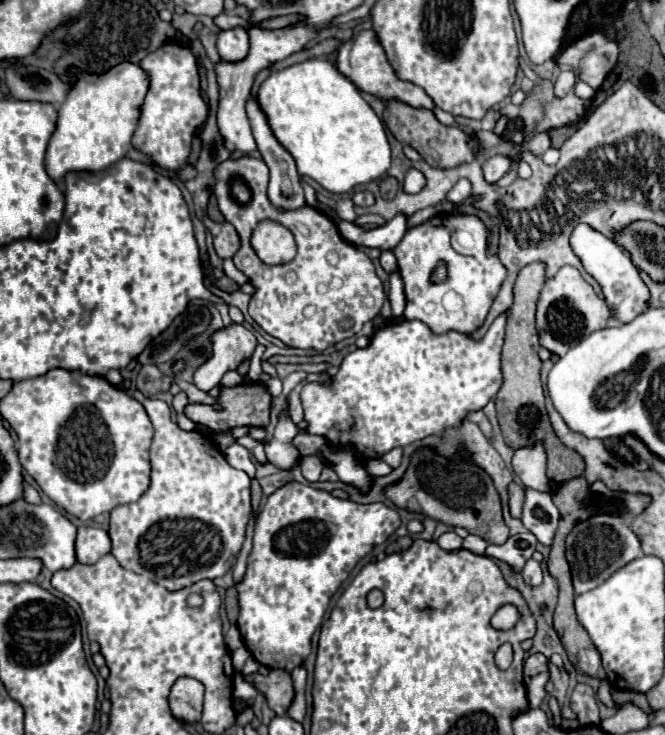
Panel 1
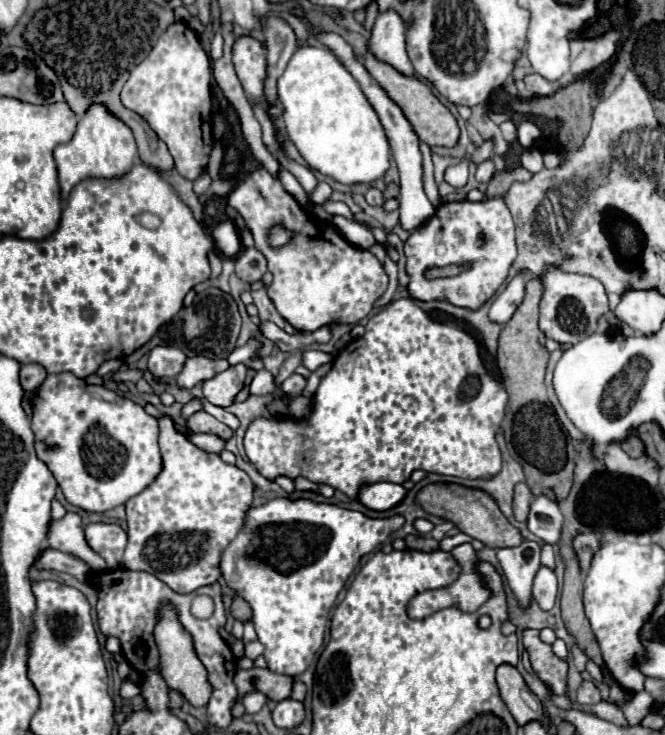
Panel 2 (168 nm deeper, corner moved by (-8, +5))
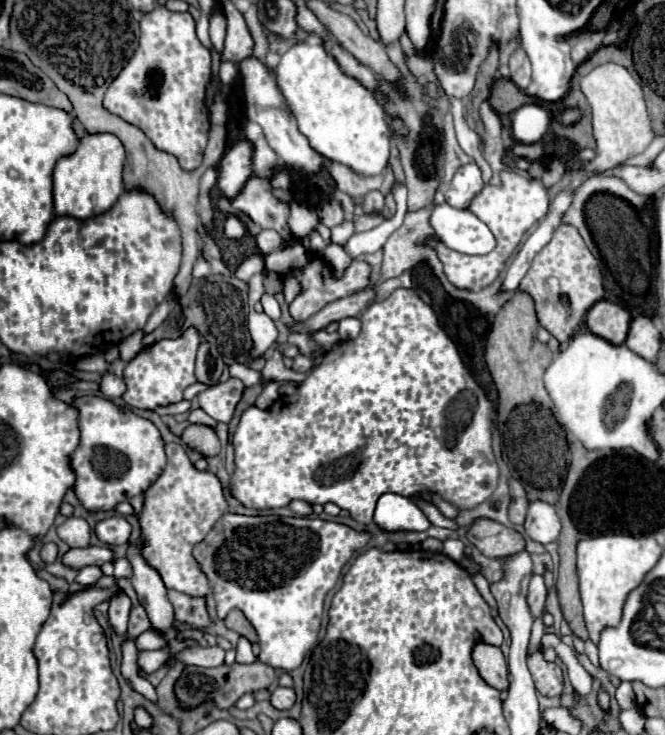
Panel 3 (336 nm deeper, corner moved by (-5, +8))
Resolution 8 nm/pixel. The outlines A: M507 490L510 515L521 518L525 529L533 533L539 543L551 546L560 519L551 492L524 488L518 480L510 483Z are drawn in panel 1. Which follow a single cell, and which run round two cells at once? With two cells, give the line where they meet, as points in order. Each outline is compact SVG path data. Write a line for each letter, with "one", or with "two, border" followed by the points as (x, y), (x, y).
A: two, border (525, 488), (522, 503), (521, 517)

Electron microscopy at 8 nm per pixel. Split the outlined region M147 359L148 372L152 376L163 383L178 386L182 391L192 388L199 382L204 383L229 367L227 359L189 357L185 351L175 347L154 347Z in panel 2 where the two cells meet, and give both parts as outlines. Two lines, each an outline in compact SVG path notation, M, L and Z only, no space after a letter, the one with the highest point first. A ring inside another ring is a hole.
M154 347L147 355L148 372L159 380L175 378L184 369L188 357L180 348Z
M204 356L188 357L184 369L175 378L162 378L163 383L171 383L184 391L192 388L199 382L213 378L218 372L227 370L229 362L227 359L209 360Z

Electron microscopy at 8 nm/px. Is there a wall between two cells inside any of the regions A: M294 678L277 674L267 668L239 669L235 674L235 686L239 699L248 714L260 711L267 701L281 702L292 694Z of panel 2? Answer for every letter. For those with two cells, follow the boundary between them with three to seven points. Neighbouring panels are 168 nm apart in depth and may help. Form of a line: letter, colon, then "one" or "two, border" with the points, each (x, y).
A: two, border (241, 699), (248, 691), (258, 690), (269, 700)

